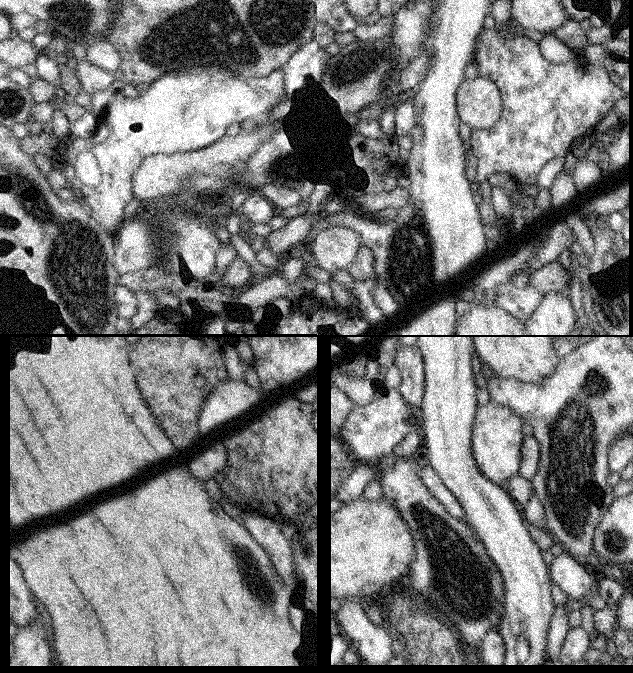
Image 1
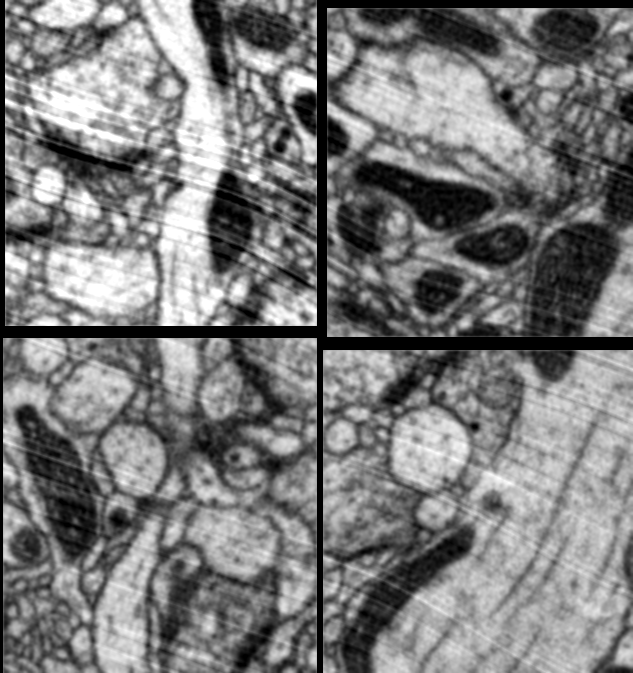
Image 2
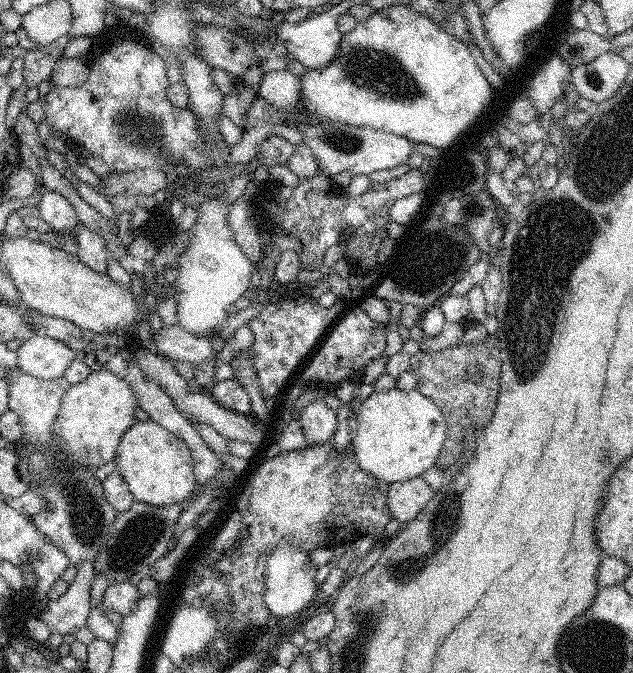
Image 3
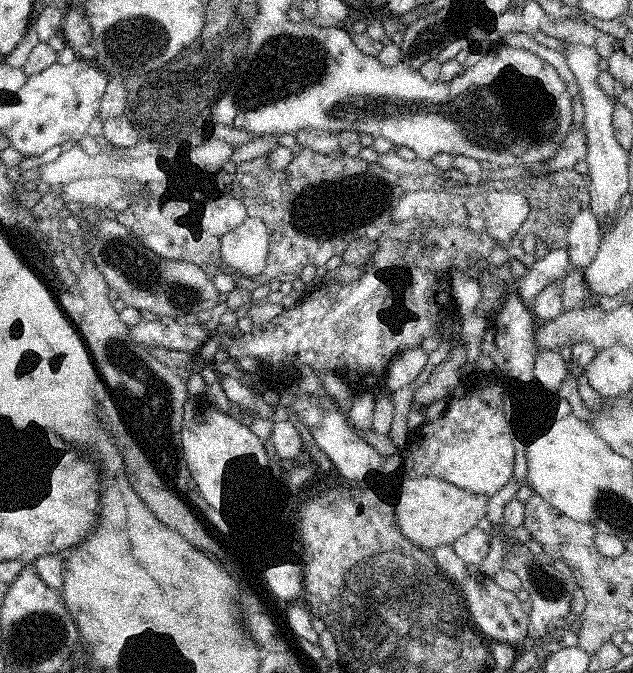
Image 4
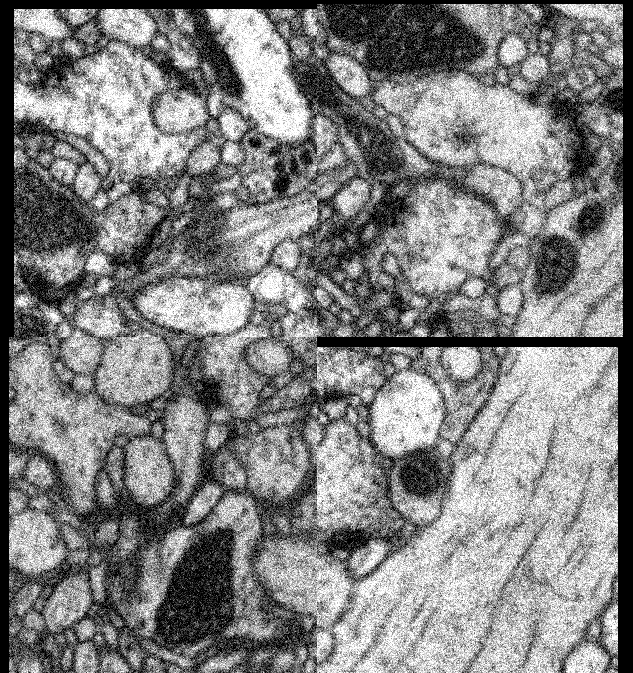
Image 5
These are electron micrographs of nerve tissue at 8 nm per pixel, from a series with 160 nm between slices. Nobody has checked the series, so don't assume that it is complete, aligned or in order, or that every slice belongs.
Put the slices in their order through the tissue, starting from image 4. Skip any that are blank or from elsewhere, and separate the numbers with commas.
4, 3, 2, 1, 5

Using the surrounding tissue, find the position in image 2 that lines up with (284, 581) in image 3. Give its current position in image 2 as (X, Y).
(301, 579)

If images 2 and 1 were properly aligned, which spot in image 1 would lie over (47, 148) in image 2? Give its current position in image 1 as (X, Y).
(589, 160)

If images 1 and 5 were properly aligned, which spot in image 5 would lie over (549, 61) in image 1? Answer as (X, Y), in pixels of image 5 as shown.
(94, 72)

